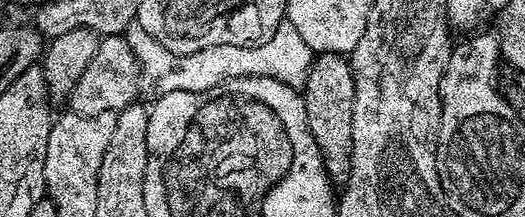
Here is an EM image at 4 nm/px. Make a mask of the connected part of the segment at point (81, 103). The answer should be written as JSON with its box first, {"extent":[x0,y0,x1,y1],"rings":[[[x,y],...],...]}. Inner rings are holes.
{"extent":[69,35,141,116],"rings":[[[126,35],[104,36],[97,46],[97,54],[93,54],[89,66],[85,66],[85,74],[77,78],[77,86],[73,86],[69,97],[70,111],[82,116],[96,116],[113,112],[118,114],[140,99],[141,73],[139,63],[129,46]]]}

